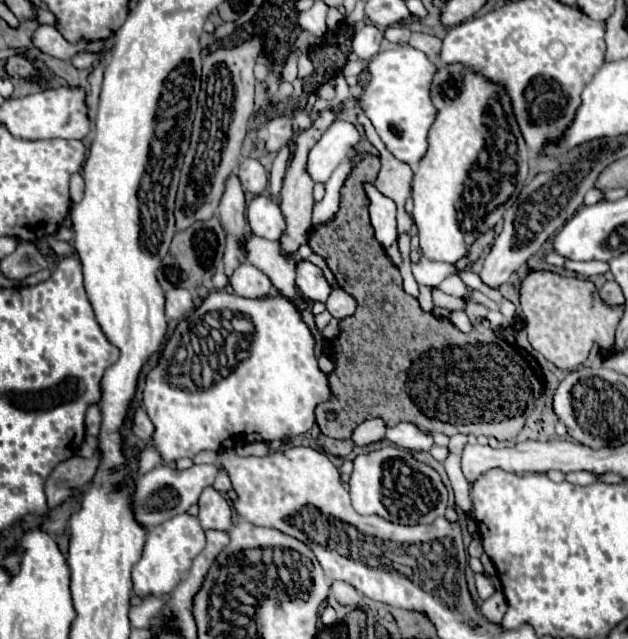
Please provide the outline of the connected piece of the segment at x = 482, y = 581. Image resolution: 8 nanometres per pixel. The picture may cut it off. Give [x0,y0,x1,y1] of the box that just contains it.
[475,575,495,599]

